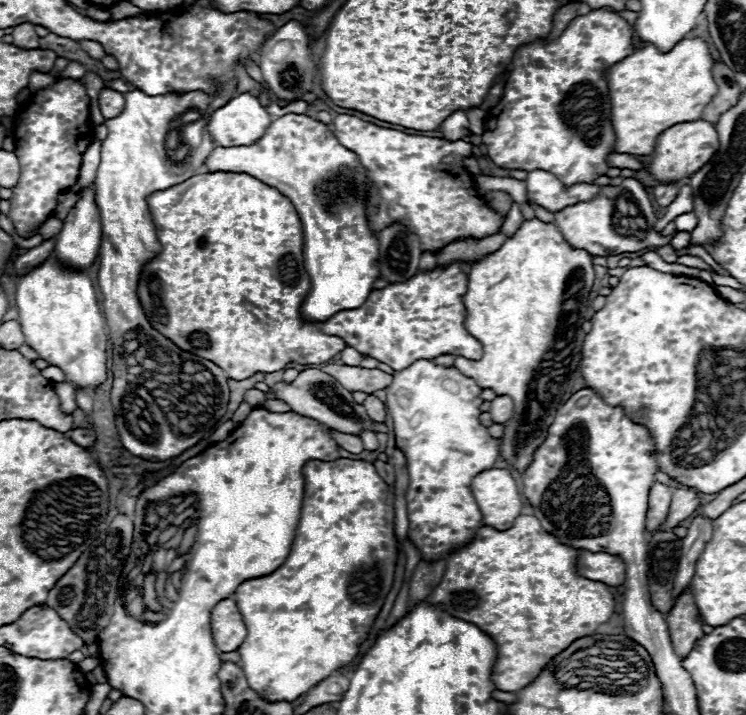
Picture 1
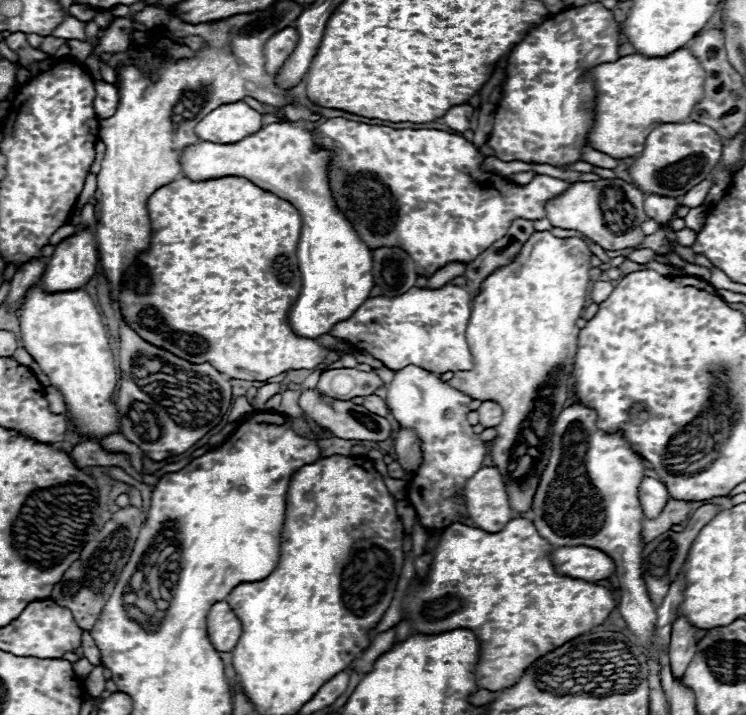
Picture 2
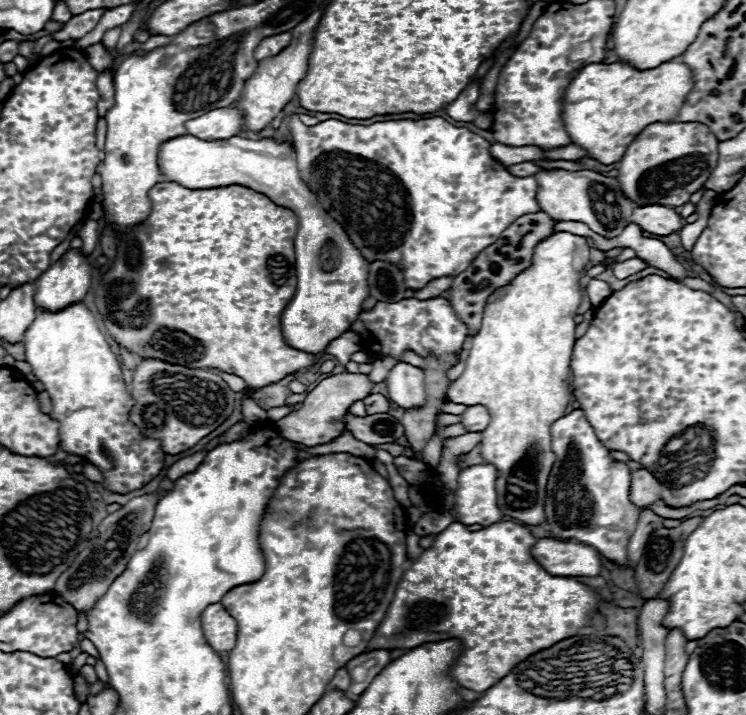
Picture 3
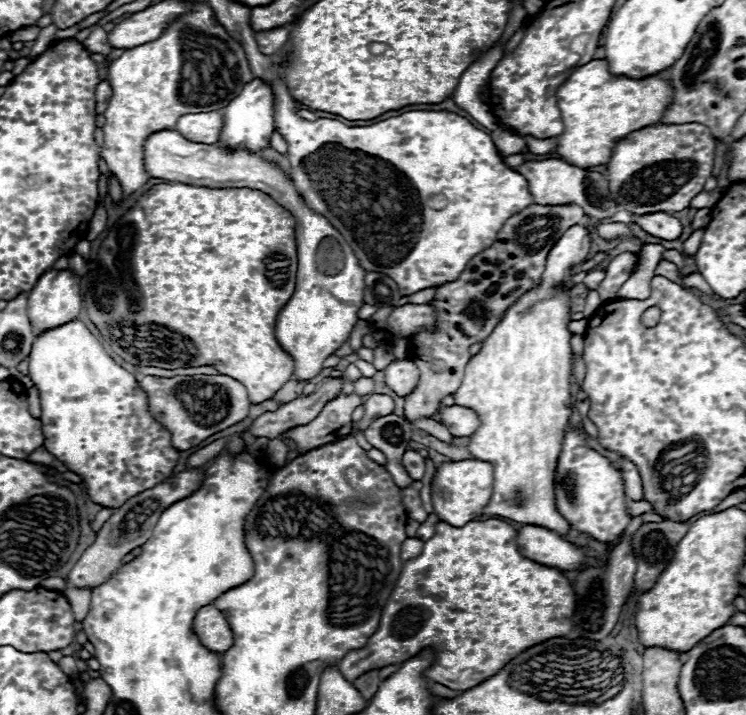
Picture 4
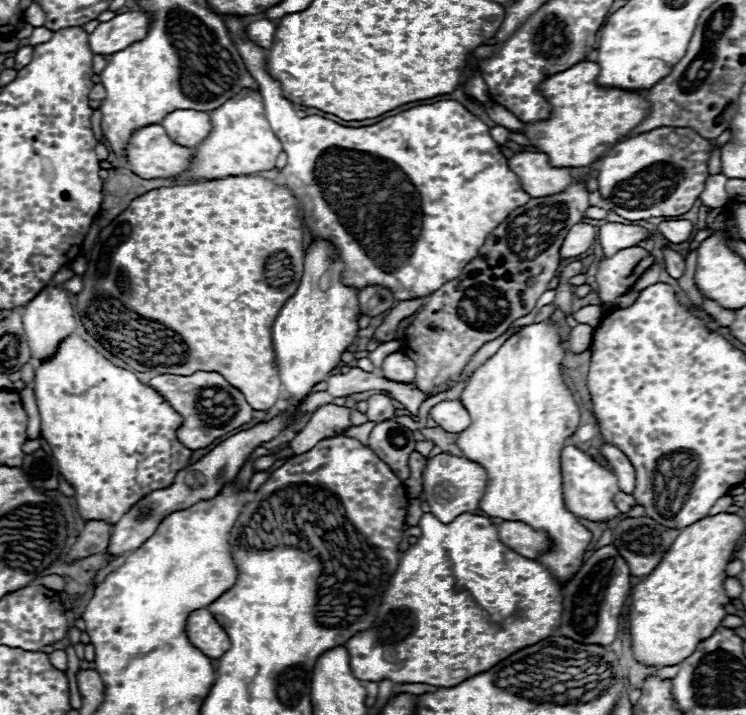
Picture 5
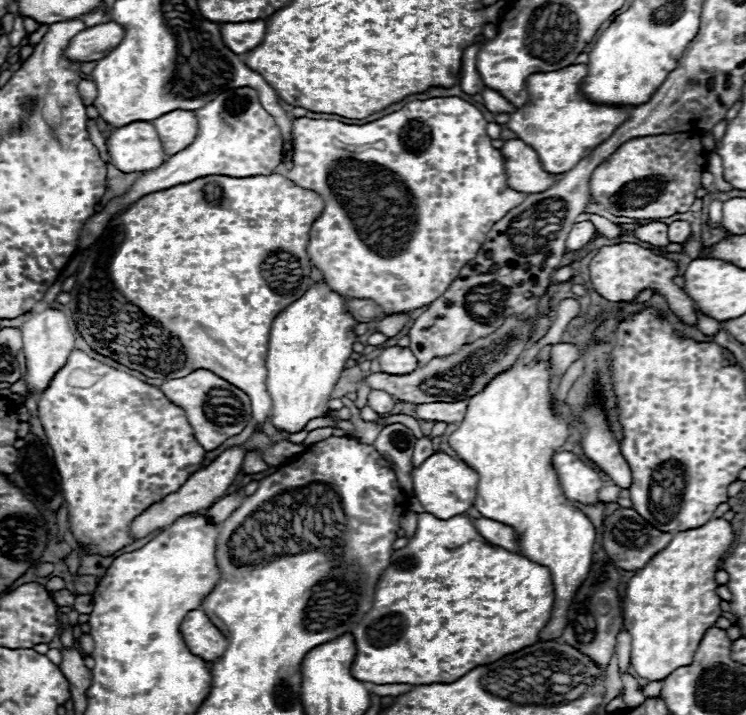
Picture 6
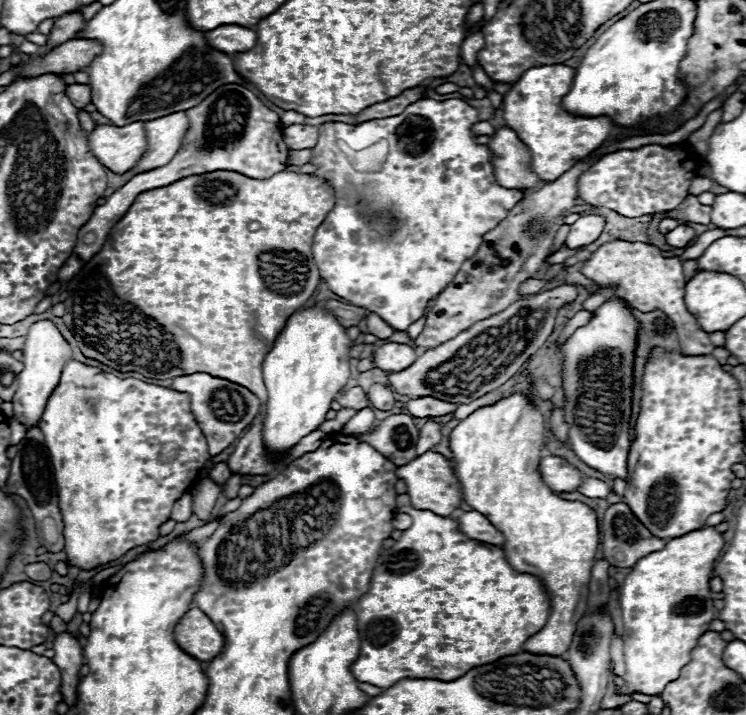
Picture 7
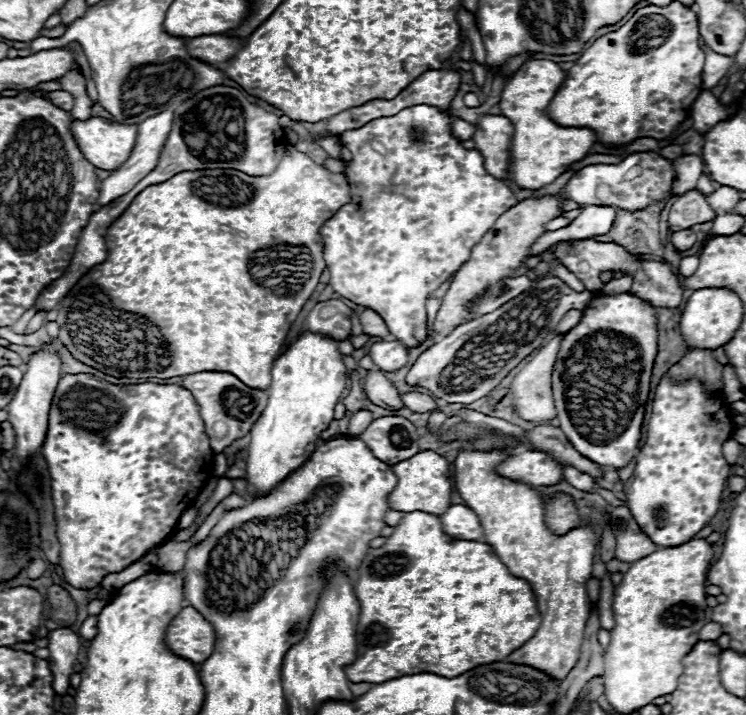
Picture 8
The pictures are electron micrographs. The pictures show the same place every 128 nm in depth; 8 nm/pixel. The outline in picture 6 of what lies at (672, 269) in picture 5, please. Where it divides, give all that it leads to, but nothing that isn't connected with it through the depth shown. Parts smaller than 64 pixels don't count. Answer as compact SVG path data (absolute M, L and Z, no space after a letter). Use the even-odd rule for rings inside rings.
M592 216L592 224L596 224L596 232L598 232L598 236L604 236L604 238L618 238L618 236L622 236L622 234L626 234L626 230L622 228L622 226L618 226L618 224L614 224L614 222L610 222L610 220L606 220L606 218L602 218L602 216ZM652 222L652 224L646 224L646 226L640 226L632 232L634 238L642 240L642 242L648 242L652 246L658 246L658 248L666 248L670 244L668 236L668 226L662 224L662 222Z

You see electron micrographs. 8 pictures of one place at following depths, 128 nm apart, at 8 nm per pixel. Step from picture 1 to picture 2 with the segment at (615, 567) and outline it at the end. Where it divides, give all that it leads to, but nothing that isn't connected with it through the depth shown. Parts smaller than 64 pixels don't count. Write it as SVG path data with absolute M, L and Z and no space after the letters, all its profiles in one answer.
M556 548L552 562L560 574L588 582L608 580L616 572L612 558L596 548Z

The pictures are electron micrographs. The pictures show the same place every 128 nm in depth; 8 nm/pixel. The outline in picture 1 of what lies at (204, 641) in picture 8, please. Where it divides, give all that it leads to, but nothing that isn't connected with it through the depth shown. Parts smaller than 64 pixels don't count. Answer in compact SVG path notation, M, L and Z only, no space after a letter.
M232 598L218 602L212 610L212 636L216 648L220 652L232 652L244 642L246 634L248 630L236 602Z

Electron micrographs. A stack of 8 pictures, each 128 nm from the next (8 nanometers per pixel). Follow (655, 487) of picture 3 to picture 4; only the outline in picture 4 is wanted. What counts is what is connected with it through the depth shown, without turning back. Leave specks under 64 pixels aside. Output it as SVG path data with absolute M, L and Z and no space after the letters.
M624 460L622 462L622 476L624 476L624 490L626 490L626 496L630 498L630 500L644 500L644 488L642 488L642 478L640 478L640 472L638 472L638 468L632 464L632 462L628 462L628 460Z

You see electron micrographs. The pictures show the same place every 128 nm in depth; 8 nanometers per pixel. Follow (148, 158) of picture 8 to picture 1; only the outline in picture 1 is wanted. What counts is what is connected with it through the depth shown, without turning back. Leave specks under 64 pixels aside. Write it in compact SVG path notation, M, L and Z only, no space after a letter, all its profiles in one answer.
M246 92L232 98L222 108L218 108L212 114L208 128L216 144L254 144L256 140L260 140L260 136L264 136L270 122L272 122L272 116L266 112L266 106L262 106L260 96Z

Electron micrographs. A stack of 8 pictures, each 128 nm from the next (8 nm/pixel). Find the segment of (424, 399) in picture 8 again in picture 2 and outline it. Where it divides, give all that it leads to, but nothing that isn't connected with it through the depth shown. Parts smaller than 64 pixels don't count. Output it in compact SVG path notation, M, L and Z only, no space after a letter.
M492 400L482 402L478 412L480 412L480 424L484 424L486 428L492 428L492 426L500 424L500 420L502 420L502 408Z

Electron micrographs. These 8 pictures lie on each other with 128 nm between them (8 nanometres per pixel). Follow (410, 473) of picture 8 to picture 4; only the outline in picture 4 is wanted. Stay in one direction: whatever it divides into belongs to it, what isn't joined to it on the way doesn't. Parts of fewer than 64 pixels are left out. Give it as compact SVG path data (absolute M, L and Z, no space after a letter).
M482 460L444 462L436 472L432 502L434 502L434 512L446 524L464 526L466 522L476 520L488 506L490 496L492 496L492 466L488 462Z

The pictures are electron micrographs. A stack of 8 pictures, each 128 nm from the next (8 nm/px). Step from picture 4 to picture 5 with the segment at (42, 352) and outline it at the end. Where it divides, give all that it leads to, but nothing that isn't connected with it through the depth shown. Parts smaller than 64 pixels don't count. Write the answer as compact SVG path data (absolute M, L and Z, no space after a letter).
M76 332L58 344L52 358L34 368L34 394L42 418L40 434L50 444L62 476L76 488L78 512L86 520L116 524L134 502L152 490L170 486L174 476L188 466L192 450L176 438L182 416L156 390L142 384L130 370L114 366Z

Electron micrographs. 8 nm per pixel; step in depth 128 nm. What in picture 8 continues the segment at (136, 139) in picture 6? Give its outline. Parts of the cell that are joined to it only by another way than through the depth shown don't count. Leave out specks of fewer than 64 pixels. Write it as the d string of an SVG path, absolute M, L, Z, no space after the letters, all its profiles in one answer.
M90 118L86 122L74 120L72 134L90 164L102 170L112 170L120 168L120 164L132 154L138 126L124 126L106 118Z

